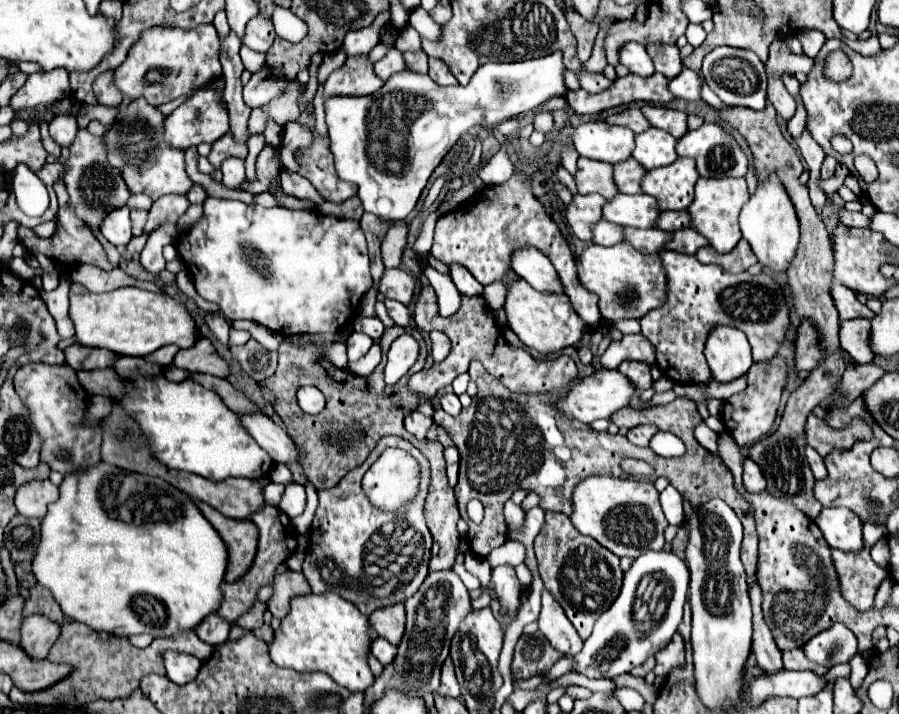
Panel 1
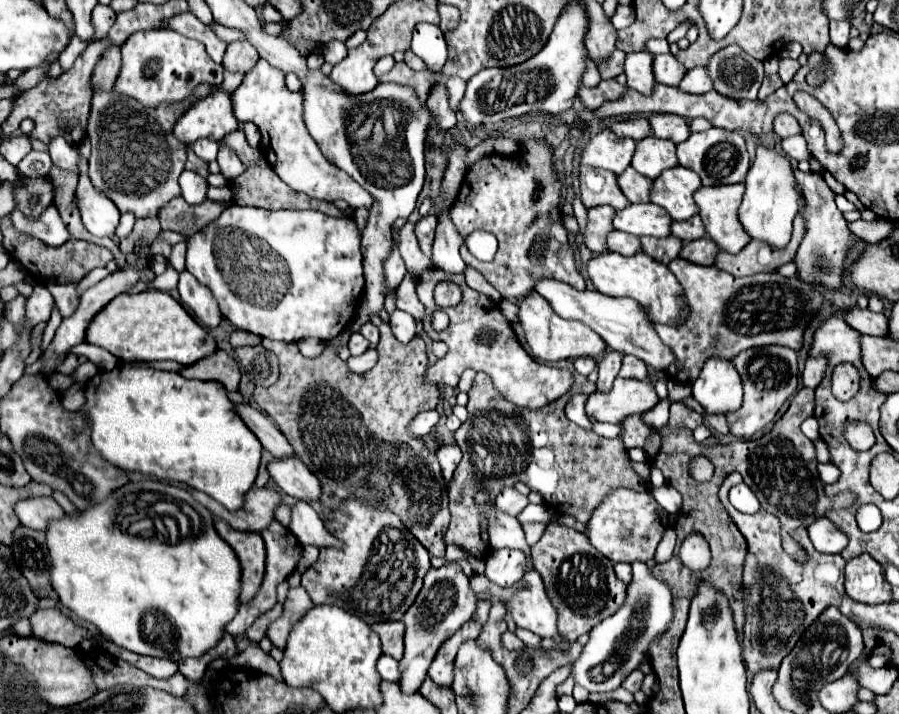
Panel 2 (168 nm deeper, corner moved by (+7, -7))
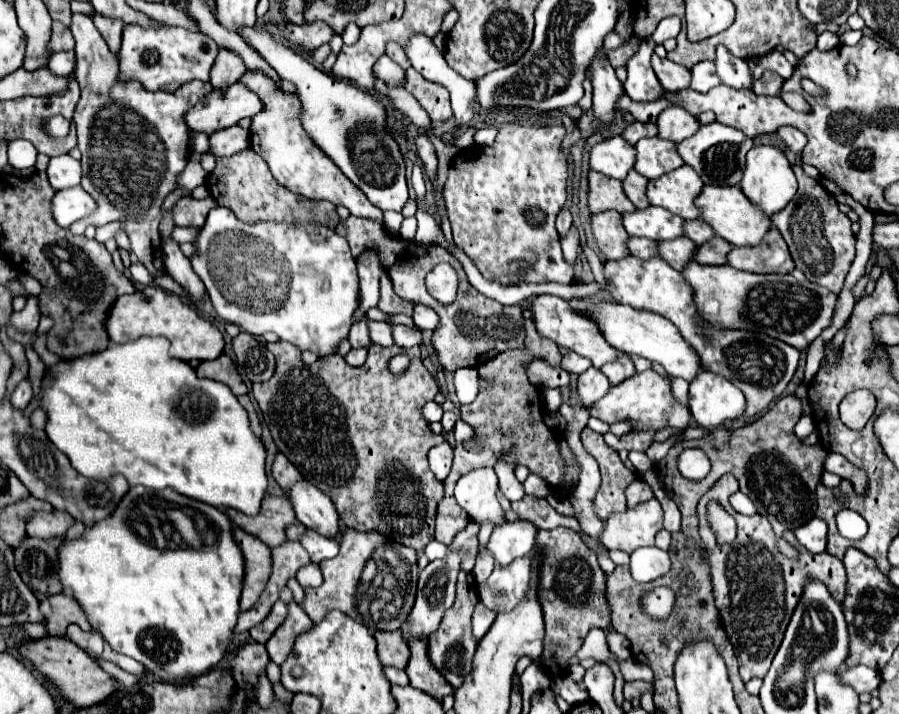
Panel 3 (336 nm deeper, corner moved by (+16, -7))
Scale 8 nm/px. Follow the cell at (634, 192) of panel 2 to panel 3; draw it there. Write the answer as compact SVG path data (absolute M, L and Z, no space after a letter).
M632 170L632 172L628 172L628 176L626 176L626 180L622 184L624 184L624 192L628 194L628 198L632 200L632 204L636 208L648 208L650 206L650 202L646 198L648 178L644 178L636 170Z

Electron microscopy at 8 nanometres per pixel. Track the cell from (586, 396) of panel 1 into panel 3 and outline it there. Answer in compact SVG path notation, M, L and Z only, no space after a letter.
M646 370L634 374L632 378L624 380L618 386L612 386L604 398L600 398L592 408L590 414L600 418L606 424L614 422L630 422L632 430L662 430L662 428L678 428L684 430L690 422L688 406L680 404L672 394L672 380L670 376L660 376L654 370Z

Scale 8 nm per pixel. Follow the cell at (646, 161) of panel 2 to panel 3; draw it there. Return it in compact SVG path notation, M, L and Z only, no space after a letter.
M644 138L636 144L638 156L636 156L636 166L634 170L646 176L648 180L660 178L666 172L672 172L684 164L680 158L676 144L662 140L662 138Z

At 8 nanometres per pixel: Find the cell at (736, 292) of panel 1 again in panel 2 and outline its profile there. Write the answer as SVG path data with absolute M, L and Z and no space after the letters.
M675 258L669 264L669 270L675 274L683 288L683 296L689 306L689 314L681 324L653 324L655 332L659 334L661 342L671 348L675 362L665 368L665 376L671 382L687 384L691 386L705 364L709 356L723 356L723 358L735 358L739 352L751 350L751 348L761 348L761 346L787 346L791 350L801 348L801 338L803 338L803 328L807 322L813 318L813 314L819 310L823 296L813 290L809 284L801 282L799 278L783 278L777 274L753 274L745 278L735 278L727 272L721 272L713 266L699 266L693 262L687 262L683 258Z

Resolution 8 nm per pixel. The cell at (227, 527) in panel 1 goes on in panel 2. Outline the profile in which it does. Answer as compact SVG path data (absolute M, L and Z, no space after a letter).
M215 518L215 530L219 536L235 550L241 562L241 594L239 600L251 600L261 586L261 576L265 572L265 544L261 544L261 536L255 532L239 532L233 530L227 522Z

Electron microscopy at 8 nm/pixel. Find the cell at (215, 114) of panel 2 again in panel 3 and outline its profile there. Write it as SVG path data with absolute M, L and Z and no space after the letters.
M242 82L232 84L228 92L212 90L198 106L194 106L186 114L186 122L194 132L212 134L220 128L228 128L238 124L238 120L246 116L254 116L262 112L262 100Z

